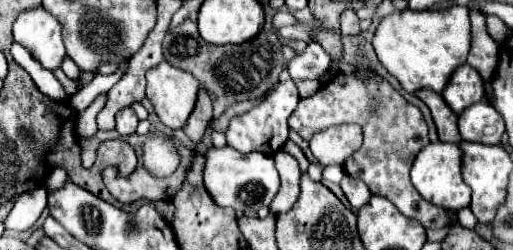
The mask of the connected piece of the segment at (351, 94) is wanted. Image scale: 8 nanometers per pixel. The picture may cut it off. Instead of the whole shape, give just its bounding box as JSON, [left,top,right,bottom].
[289,58,451,228]

